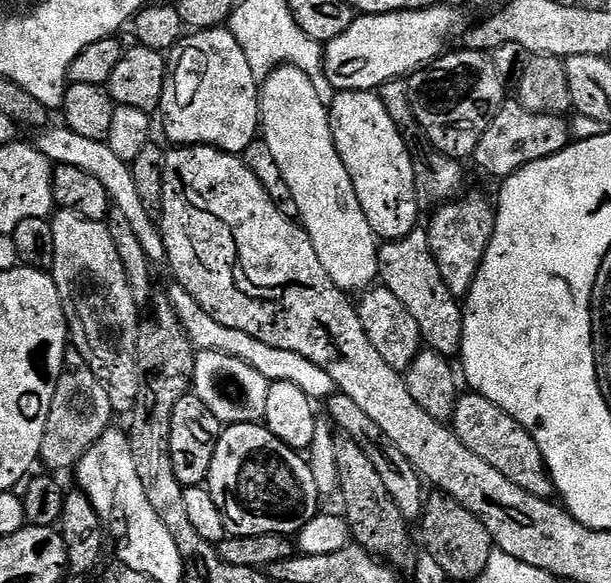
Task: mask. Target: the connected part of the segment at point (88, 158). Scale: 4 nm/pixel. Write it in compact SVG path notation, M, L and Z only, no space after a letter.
M64 125L57 126L57 128L46 127L36 135L38 138L35 141L35 147L38 151L47 160L50 160L52 165L77 166L77 170L85 170L85 174L93 174L93 178L97 178L97 182L101 182L101 186L105 186L113 207L121 210L121 214L125 214L129 226L133 226L133 234L137 234L137 242L141 242L141 246L145 246L145 254L149 259L153 262L166 261L163 234L159 231L158 223L153 219L153 214L145 206L145 202L141 202L137 182L133 182L130 164L117 158L117 154L109 149L106 141L84 138L79 134L73 134Z

